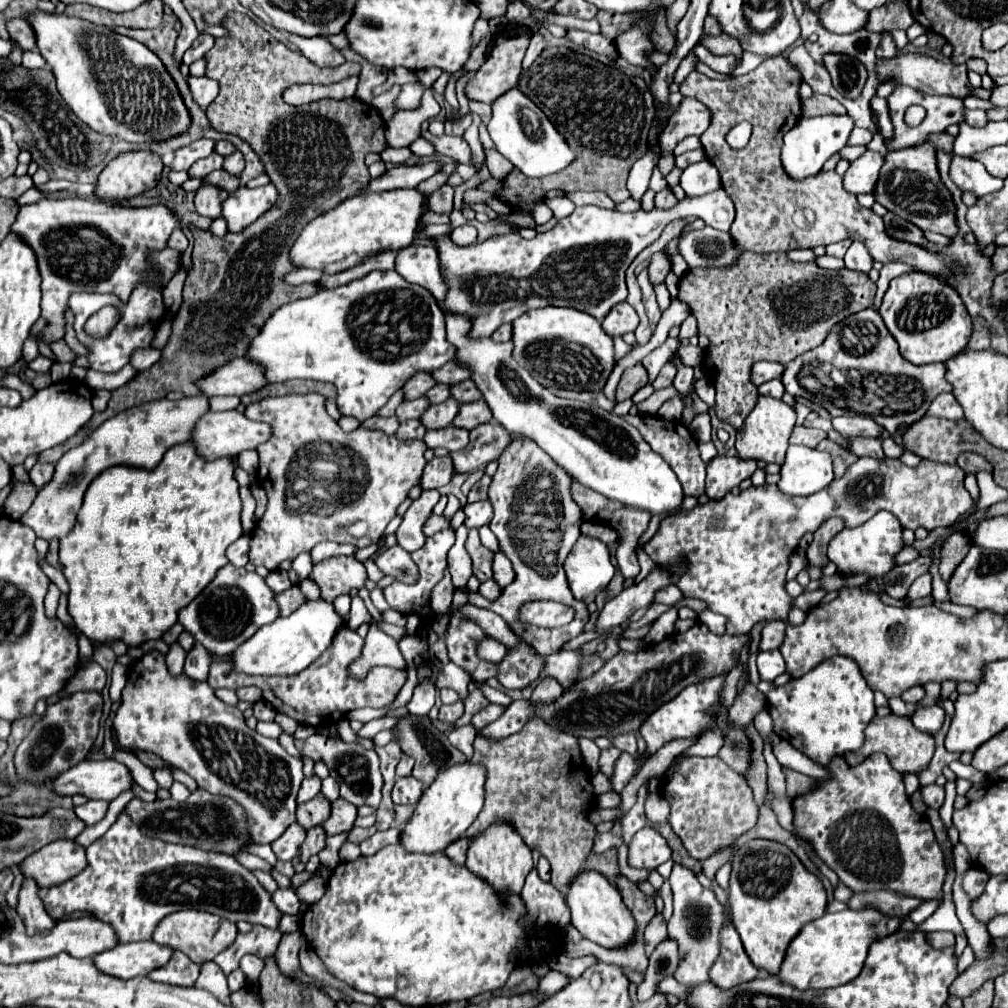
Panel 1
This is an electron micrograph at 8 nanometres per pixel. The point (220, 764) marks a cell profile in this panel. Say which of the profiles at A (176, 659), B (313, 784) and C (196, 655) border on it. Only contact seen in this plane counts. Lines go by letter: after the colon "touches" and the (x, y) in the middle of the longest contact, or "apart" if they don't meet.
A: touches (168, 671)
B: touches (298, 791)
C: touches (192, 679)

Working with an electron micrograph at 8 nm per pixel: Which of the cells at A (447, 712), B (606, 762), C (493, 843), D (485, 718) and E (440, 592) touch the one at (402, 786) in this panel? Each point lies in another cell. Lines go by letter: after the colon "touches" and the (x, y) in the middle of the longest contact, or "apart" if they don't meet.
A: apart
B: apart
C: apart
D: apart
E: apart

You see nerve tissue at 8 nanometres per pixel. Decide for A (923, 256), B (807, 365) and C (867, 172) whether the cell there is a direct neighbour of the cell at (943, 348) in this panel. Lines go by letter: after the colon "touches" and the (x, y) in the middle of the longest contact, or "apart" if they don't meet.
A: touches (933, 275)
B: touches (898, 345)
C: apart

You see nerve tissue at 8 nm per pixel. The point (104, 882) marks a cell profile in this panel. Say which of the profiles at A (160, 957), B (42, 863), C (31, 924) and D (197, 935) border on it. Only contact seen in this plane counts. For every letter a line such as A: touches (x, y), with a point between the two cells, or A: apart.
A: touches (135, 941)
B: touches (71, 876)
C: touches (44, 907)
D: touches (192, 908)

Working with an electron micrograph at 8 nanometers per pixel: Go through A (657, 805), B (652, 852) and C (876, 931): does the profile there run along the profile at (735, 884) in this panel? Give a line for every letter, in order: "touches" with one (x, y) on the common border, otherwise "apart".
A: apart
B: apart
C: touches (795, 936)

